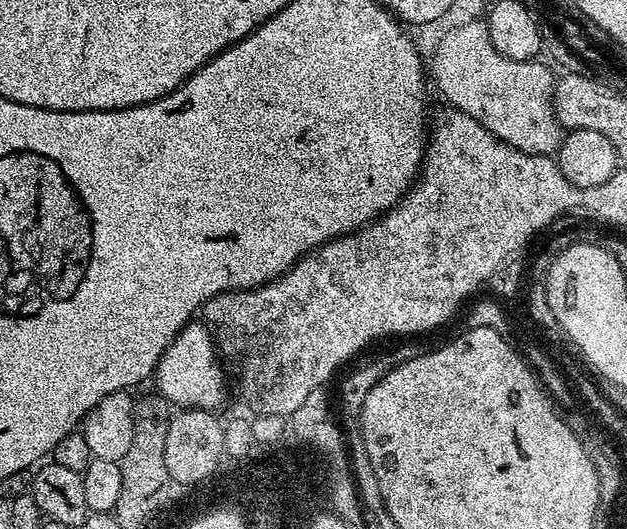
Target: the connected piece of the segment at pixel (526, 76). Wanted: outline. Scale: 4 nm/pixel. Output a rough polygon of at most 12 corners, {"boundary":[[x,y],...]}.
{"boundary":[[448,27],[429,76],[448,105],[534,156],[565,135],[541,70]]}

